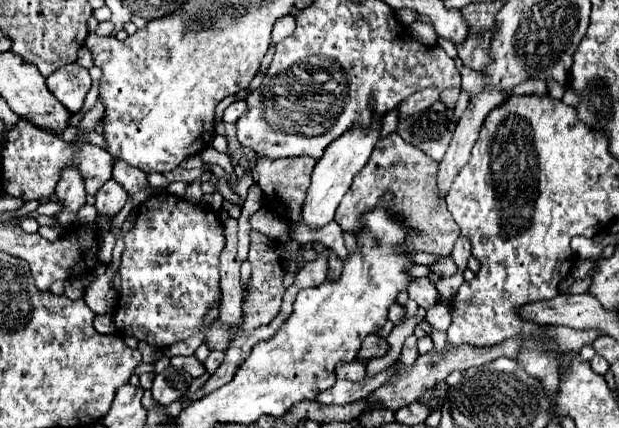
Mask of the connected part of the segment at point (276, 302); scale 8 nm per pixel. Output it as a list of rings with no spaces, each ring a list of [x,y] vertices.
[[[249,231],[249,237],[251,237],[251,249],[249,249],[249,263],[251,263],[251,279],[247,283],[247,289],[245,289],[245,295],[243,295],[243,323],[241,323],[241,329],[243,331],[255,331],[257,327],[263,327],[263,325],[269,325],[277,313],[279,313],[279,307],[281,307],[281,297],[283,297],[283,267],[281,267],[281,261],[279,257],[275,255],[275,243],[271,239],[267,239],[265,235],[257,233],[257,231]]]

